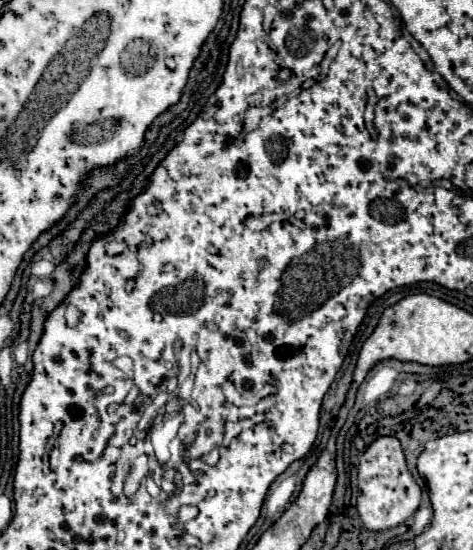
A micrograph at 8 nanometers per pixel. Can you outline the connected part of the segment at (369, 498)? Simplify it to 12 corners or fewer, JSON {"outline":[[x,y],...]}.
{"outline":[[397,437],[359,459],[357,513],[369,531],[411,519],[421,489]]}

